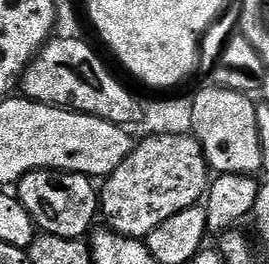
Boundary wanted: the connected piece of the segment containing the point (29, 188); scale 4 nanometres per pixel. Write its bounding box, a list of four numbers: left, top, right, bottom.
[17,171,101,240]

